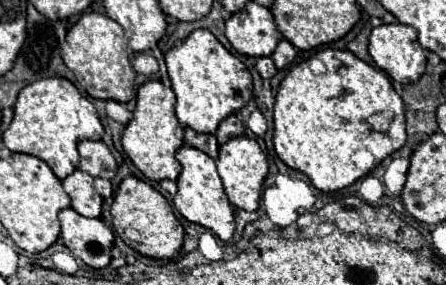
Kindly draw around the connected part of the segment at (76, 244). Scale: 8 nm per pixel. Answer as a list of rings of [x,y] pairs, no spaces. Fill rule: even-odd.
[[[73,208],[59,212],[61,240],[73,256],[91,268],[105,268],[111,262],[113,230],[99,218],[85,218]]]

